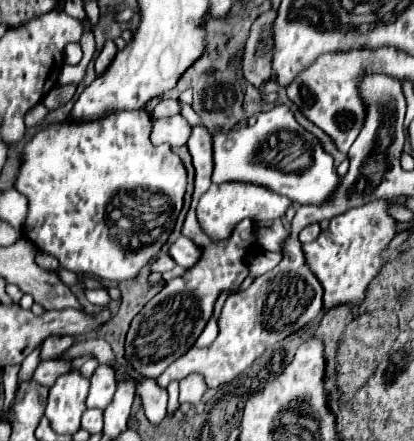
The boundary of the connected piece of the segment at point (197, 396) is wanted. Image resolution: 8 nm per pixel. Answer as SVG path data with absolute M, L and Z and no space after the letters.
M189 374L187 378L181 380L181 392L179 392L179 402L189 402L195 404L203 398L203 394L207 392L205 386L205 378L201 378L201 374Z

